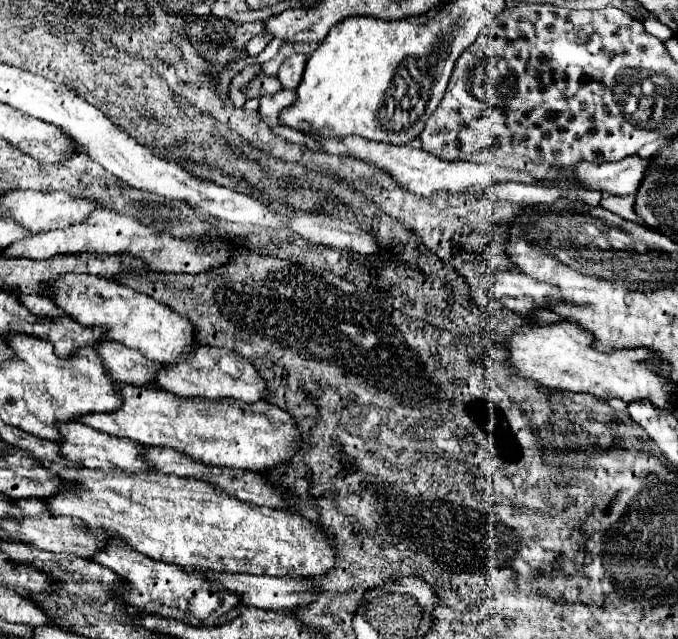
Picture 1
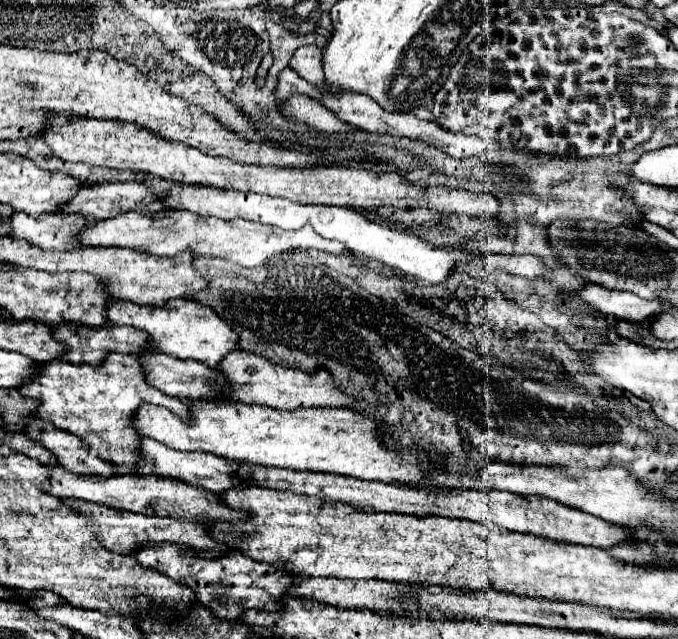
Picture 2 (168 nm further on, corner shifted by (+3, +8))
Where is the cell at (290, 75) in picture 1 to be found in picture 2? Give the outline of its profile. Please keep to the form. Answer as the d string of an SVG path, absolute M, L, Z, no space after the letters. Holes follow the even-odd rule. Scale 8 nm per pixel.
M300 46L290 60L290 68L304 80L320 86L320 78L324 78L324 72L320 70L320 48Z

